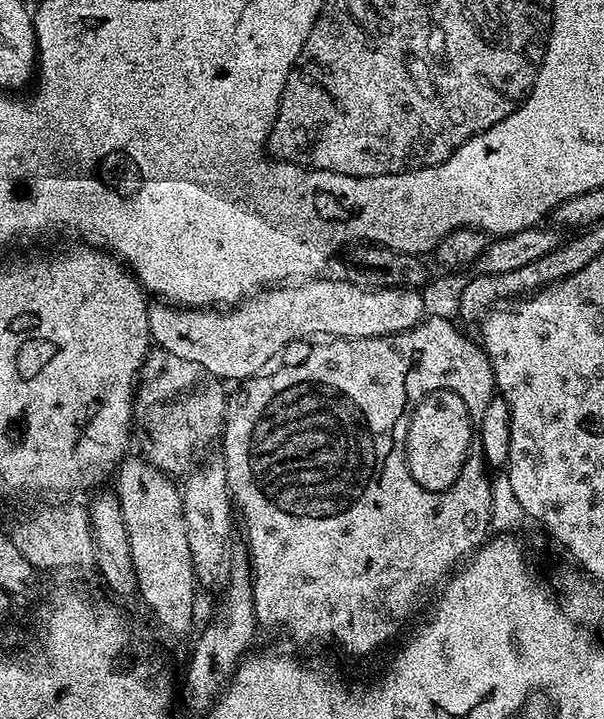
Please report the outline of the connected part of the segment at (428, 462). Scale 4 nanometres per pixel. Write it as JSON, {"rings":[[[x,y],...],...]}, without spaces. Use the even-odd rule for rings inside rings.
{"rings":[[[439,388],[427,392],[412,411],[410,426],[406,430],[404,457],[414,482],[426,490],[446,490],[462,474],[468,453],[474,448],[474,417],[456,392]]]}

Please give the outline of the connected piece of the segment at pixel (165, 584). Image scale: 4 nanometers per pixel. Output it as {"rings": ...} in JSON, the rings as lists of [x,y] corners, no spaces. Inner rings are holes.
{"rings":[[[127,457],[122,460],[116,472],[118,482],[114,488],[126,524],[130,541],[131,562],[134,564],[137,591],[140,598],[150,606],[157,620],[167,633],[183,635],[194,618],[194,598],[198,581],[193,570],[193,558],[187,541],[184,499],[181,489],[171,481],[167,473],[153,467],[143,457]]]}

